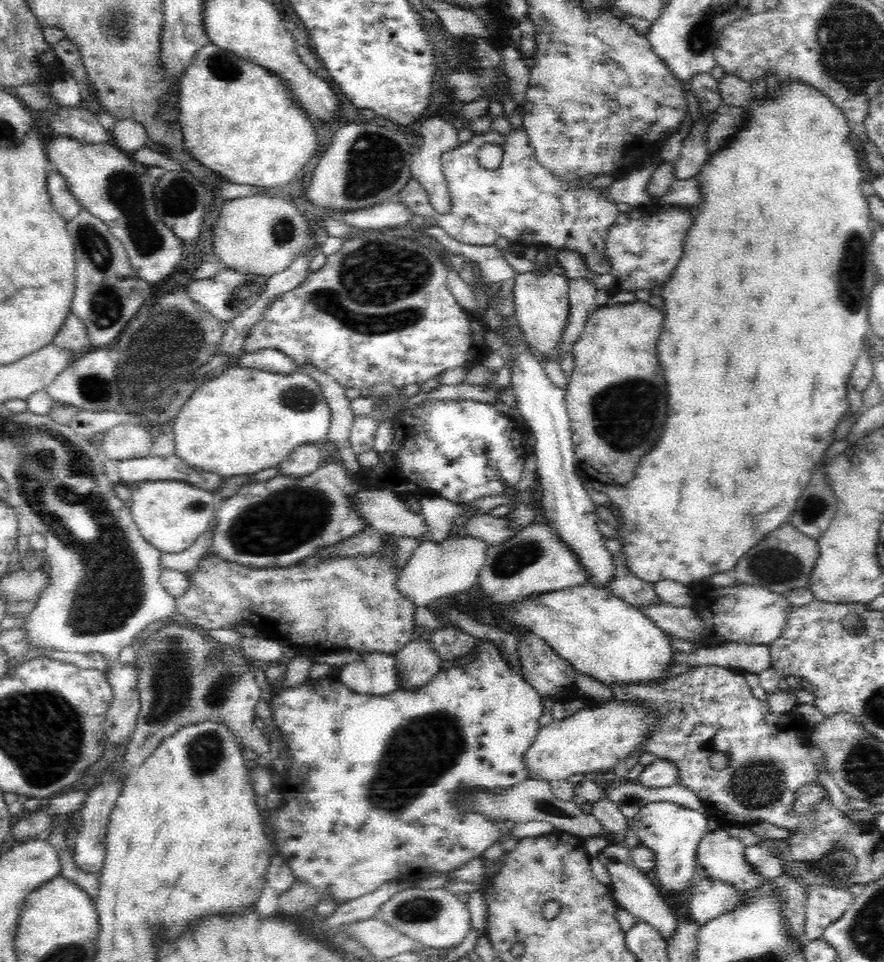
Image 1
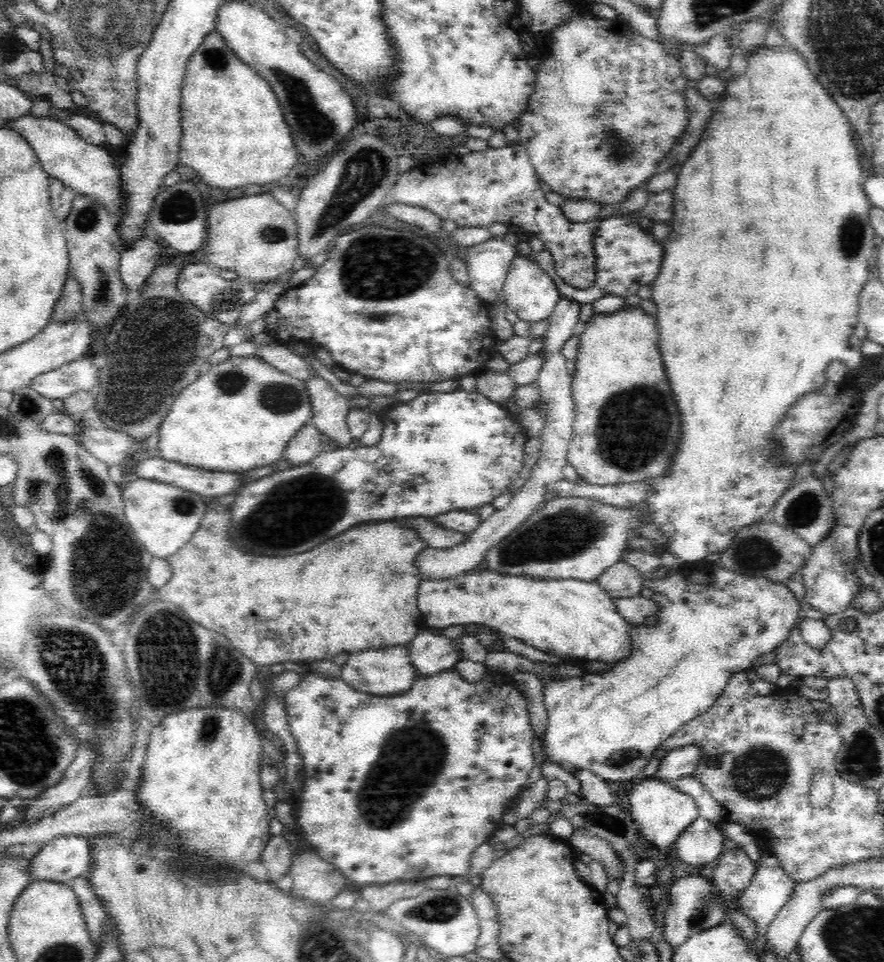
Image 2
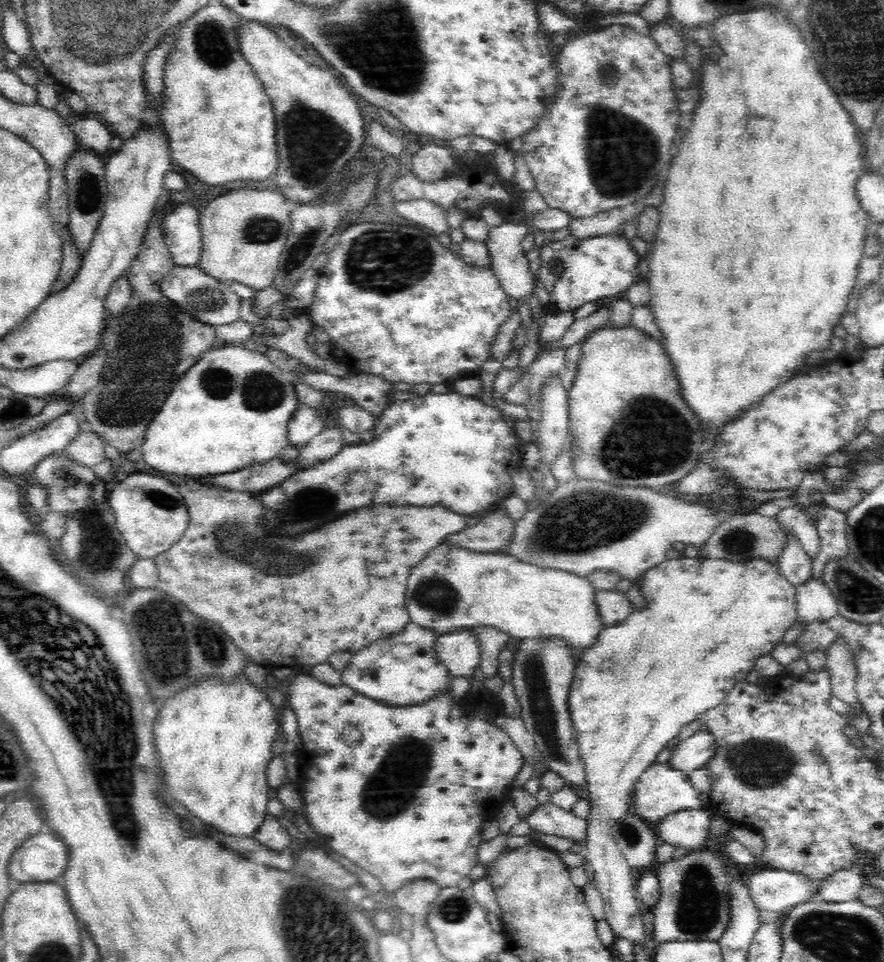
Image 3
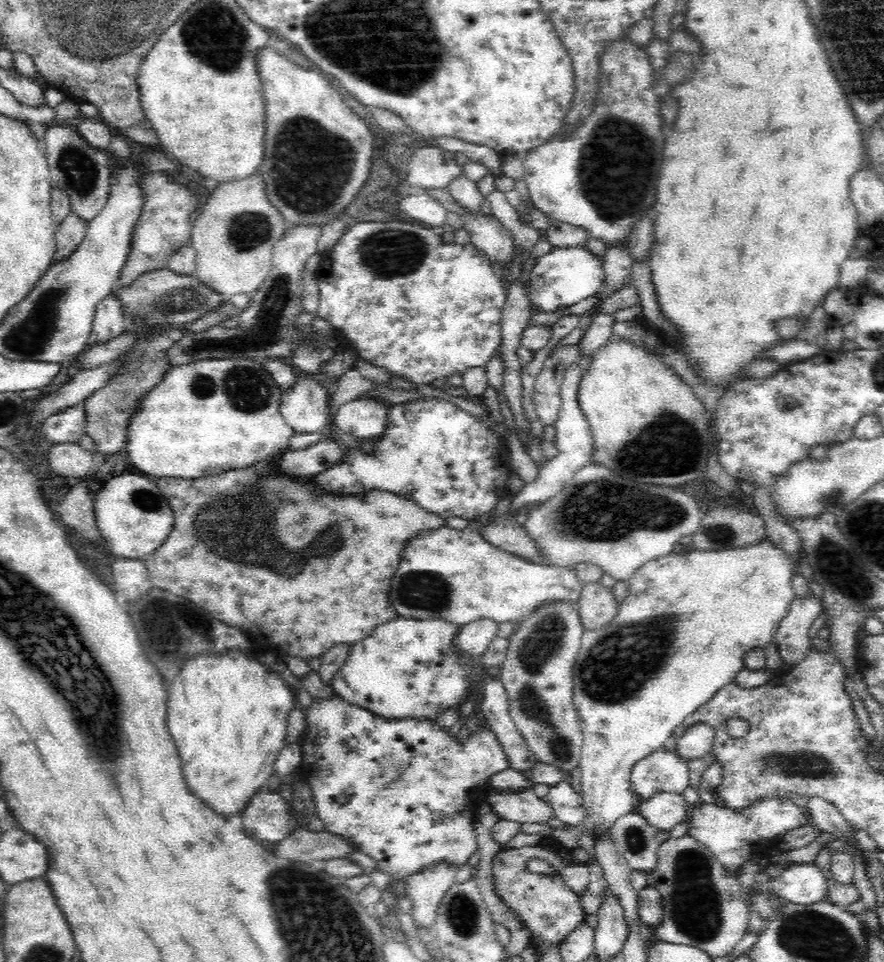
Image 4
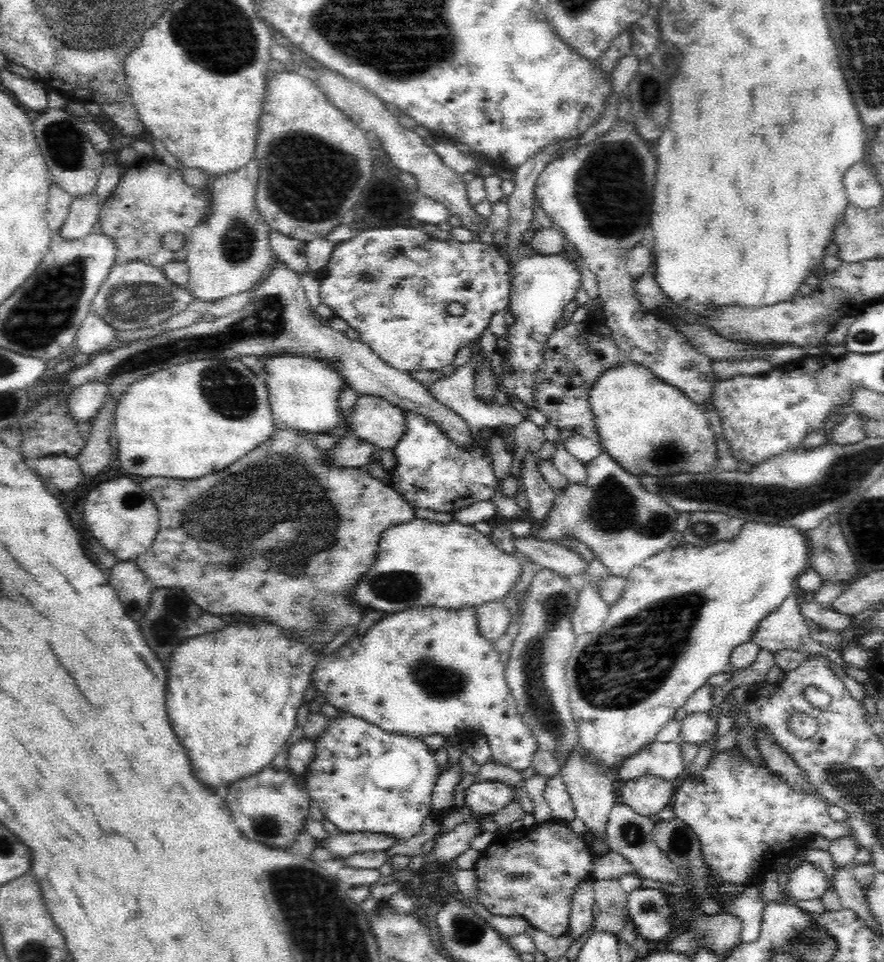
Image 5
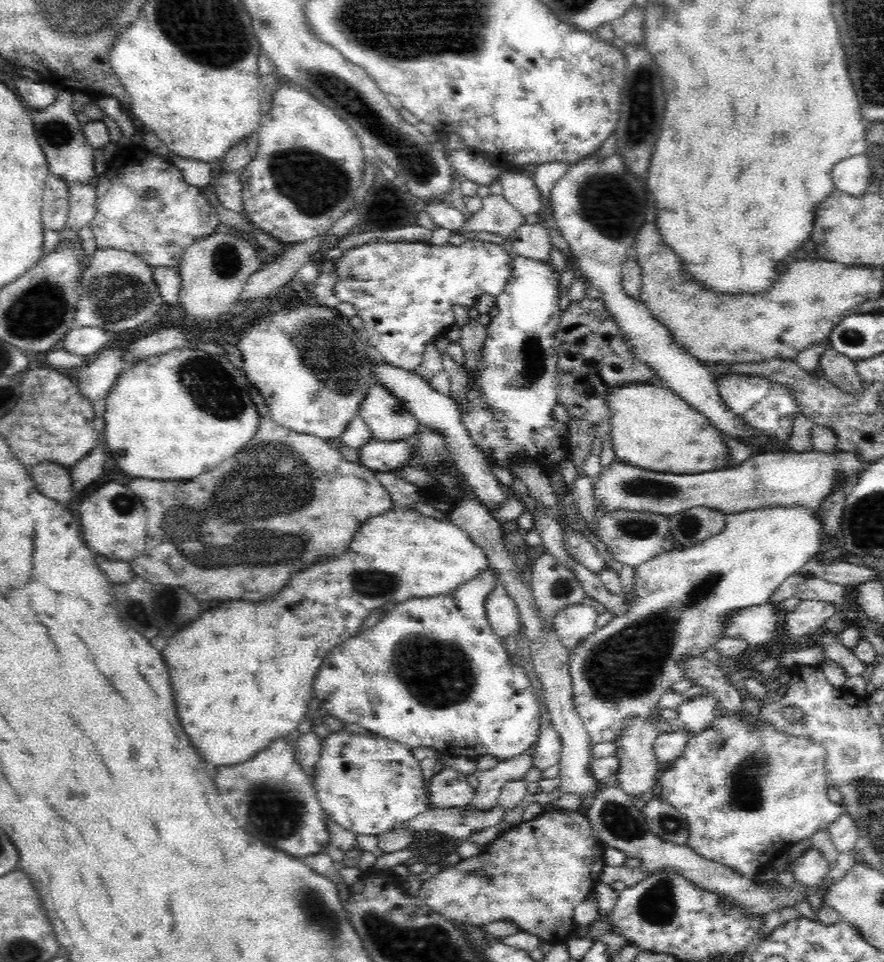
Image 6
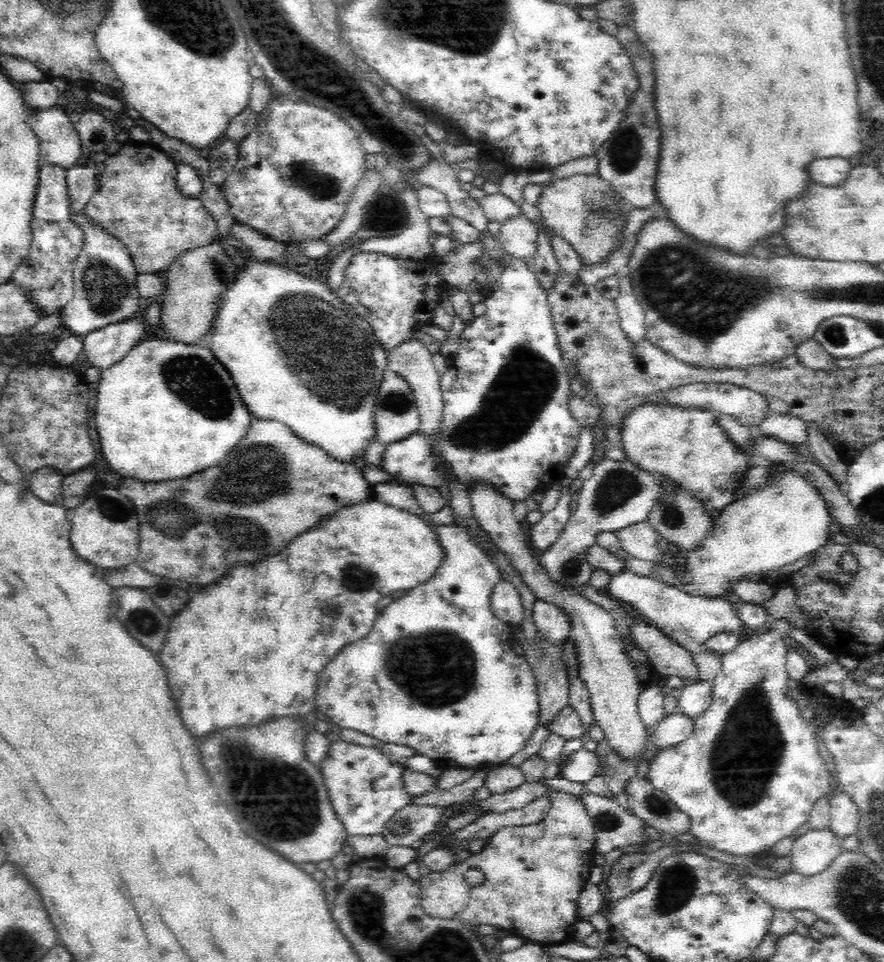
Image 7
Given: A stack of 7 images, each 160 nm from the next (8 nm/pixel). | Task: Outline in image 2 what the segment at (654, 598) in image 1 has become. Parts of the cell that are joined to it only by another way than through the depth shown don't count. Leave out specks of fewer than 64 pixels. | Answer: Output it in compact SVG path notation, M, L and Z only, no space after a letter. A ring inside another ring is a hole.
M622 561L606 568L606 572L597 578L600 586L604 587L613 599L640 595L644 580L634 566Z

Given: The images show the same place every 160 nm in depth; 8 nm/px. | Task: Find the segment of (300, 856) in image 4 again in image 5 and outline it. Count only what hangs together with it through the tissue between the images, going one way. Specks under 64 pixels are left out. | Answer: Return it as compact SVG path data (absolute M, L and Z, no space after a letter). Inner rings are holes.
M358 832L331 834L322 841L321 847L327 848L333 856L352 856L358 852L378 852L387 850L397 838L393 834Z

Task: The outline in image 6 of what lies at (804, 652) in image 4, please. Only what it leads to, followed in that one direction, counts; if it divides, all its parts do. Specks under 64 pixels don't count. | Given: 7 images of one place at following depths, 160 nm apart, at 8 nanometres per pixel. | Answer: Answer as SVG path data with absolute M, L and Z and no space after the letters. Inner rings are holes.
M760 604L748 606L724 620L724 636L741 638L748 644L769 644L782 639L779 636L782 628L782 616L778 613L776 605Z

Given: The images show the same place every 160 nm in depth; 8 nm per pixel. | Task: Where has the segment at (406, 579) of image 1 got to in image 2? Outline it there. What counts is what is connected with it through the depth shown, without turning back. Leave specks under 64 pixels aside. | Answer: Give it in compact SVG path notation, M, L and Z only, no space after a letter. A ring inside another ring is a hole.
M560 297L548 324L547 332L544 336L543 352L545 352L544 364L537 376L536 384L539 386L540 399L546 405L547 422L543 429L542 446L540 457L531 470L530 478L513 495L511 501L500 510L495 510L491 516L480 523L480 526L474 532L471 532L464 542L450 548L424 548L415 565L417 566L420 580L448 580L454 576L462 576L474 568L478 568L482 560L485 559L490 548L498 542L502 542L506 536L512 534L514 529L522 526L536 510L545 504L550 497L547 485L564 479L562 468L568 464L567 456L572 440L572 430L574 430L575 406L572 398L573 377L568 373L566 367L566 357L562 355L562 346L568 342L570 336L575 336L574 326L579 318L580 303L566 297Z

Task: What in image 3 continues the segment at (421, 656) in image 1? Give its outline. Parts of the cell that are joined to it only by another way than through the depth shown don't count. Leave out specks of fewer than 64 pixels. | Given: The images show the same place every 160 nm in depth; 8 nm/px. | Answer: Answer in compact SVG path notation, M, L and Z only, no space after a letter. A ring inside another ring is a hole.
M472 627L438 635L433 653L453 678L470 678L481 662L479 640Z

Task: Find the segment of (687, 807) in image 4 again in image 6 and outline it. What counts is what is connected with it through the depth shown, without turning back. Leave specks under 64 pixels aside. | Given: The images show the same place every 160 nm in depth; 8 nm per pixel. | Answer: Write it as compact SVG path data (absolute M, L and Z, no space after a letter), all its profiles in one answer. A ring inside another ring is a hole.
M634 716L634 718L626 720L624 734L620 734L618 740L614 742L616 756L620 759L620 770L618 770L615 783L630 798L644 798L646 794L652 794L654 786L659 784L658 763L653 752L653 746L659 734L660 732L655 727L653 719L642 720Z

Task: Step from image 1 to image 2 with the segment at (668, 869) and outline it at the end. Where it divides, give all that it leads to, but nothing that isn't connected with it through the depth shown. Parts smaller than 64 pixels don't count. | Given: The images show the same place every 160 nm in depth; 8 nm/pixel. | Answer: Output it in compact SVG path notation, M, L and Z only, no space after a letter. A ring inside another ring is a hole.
M655 775L635 782L632 793L628 796L631 804L630 815L637 826L641 838L660 852L674 848L680 834L696 820L699 810L691 796L678 792L670 781L655 778Z

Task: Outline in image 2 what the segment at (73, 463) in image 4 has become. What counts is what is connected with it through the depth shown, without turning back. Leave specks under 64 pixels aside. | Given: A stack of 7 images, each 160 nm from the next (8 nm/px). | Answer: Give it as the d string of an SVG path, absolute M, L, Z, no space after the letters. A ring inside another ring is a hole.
M94 428L79 432L79 440L85 448L108 467L115 465L124 466L129 460L134 450L134 438L126 432L119 432L112 428Z

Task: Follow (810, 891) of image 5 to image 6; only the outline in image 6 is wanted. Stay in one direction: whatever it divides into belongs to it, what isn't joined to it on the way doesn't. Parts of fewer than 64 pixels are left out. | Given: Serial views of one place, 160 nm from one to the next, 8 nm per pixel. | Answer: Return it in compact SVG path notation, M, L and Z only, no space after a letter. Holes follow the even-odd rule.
M812 847L801 857L794 860L792 872L794 880L799 882L800 885L814 888L814 886L823 884L829 870L827 860L819 850Z

